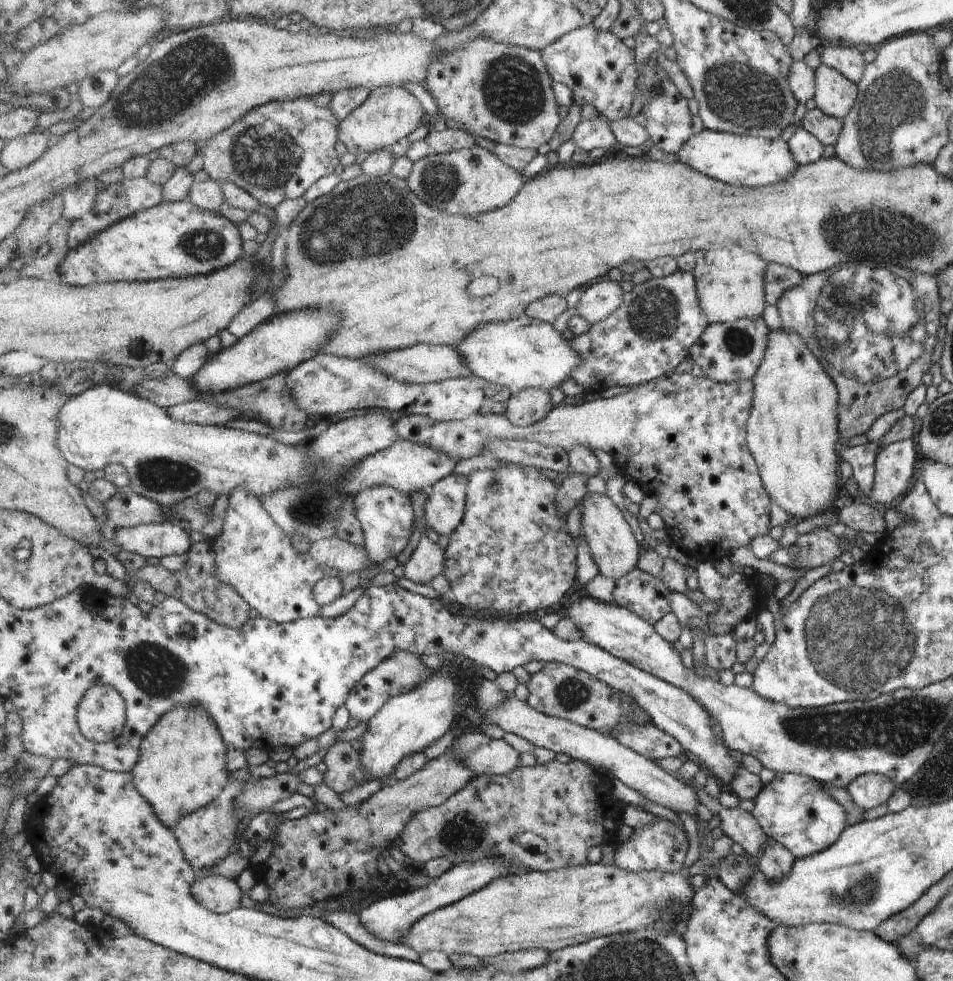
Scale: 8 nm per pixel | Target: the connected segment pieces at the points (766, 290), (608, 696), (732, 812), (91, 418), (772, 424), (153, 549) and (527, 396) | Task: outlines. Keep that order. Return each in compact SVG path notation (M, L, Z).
M769 264L763 272L763 294L768 305L776 305L785 290L793 289L801 284L803 275L779 264Z
M547 661L542 670L531 675L526 686L529 692L526 701L531 708L552 717L569 720L605 736L609 736L609 732L617 724L627 721L631 714L629 706L621 698L621 691L573 665Z
M703 786L695 788L695 798L701 806L705 806L719 818L718 827L722 834L738 843L745 855L754 858L765 848L766 834L759 828L751 813L738 807L721 807L713 796L703 790Z
M107 382L73 396L63 406L57 442L65 460L87 472L110 464L124 466L131 476L129 488L163 506L196 499L203 491L229 498L235 488L249 490L261 500L289 484L311 480L317 472L301 442L286 445L241 429L179 422L166 409Z
M768 330L767 331L767 344L765 344L765 352L763 352L763 358L761 358L761 364L757 366L755 374L751 378L753 382L752 390L752 406L749 411L749 418L747 422L747 446L748 451L751 453L759 480L763 485L765 494L769 497L770 502L777 504L789 518L799 517L800 520L808 518L809 516L815 516L815 514L822 514L822 510L825 508L832 509L832 503L837 493L836 480L838 479L838 463L839 459L839 442L838 442L838 430L837 430L837 394L835 385L831 382L831 379L821 366L813 354L807 350L805 343L795 332L789 332L789 330Z
M173 523L139 525L115 528L112 541L127 552L146 558L162 559L175 554L185 554L192 546L187 529Z
M535 387L512 395L505 406L509 422L518 427L537 424L556 407L547 389Z

